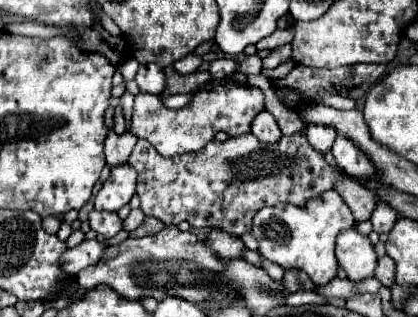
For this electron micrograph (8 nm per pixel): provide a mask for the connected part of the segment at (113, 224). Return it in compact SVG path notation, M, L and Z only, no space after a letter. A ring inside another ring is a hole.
M96 209L90 211L88 223L96 233L100 233L104 237L114 237L122 229L122 221L120 221L118 213L102 213Z

